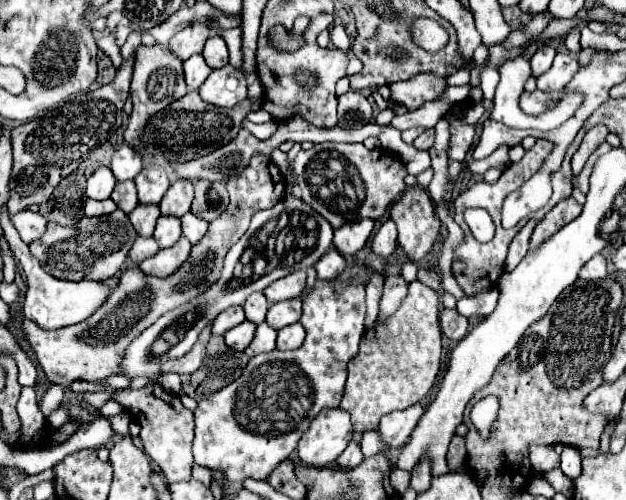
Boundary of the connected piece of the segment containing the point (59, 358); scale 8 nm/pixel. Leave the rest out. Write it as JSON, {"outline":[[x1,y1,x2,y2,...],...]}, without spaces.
{"outline":[[253,156,249,166,239,174,239,176,231,176,227,182,227,190,229,190,229,208,227,212,223,212,223,216,219,216,219,220,213,220,209,224,207,234,199,240,199,244,195,244,191,248,191,256,185,260,185,264,175,270,171,276,167,278,155,278,155,276,147,276,143,274,137,266,123,270,119,284,111,290,111,296,107,296,105,304,93,312,87,320,67,326,67,328,59,328,59,330,41,330,35,322,31,320,23,320,23,332,27,342,31,344,31,348,35,350,35,356,39,360,39,366,47,378,49,384,63,384,63,386,71,386,75,380,85,380,85,382,105,382,109,374,119,374,119,364,123,360,123,352,127,350,127,346,131,344,131,340,135,340,145,328,149,328,151,324,157,322,159,316,163,316,165,312,177,308,179,304,189,302,191,298,207,292,207,288,211,288,211,284,221,276,223,270,223,260,225,254,229,252,229,248,245,234,245,230,249,228,249,220,255,212,265,210,275,206,283,194,285,194,285,182,283,182,283,174,281,170,267,158,267,156]]}

